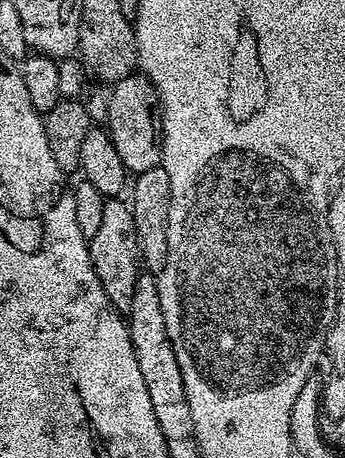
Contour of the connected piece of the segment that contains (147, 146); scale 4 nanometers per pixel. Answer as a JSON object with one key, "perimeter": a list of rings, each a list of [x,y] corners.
{"perimeter":[[[133,71],[126,79],[115,82],[111,89],[112,94],[108,93],[106,97],[108,101],[106,128],[122,163],[132,175],[157,168],[162,155],[164,132],[160,118],[160,96],[154,83],[150,83],[150,79],[143,73]]]}

